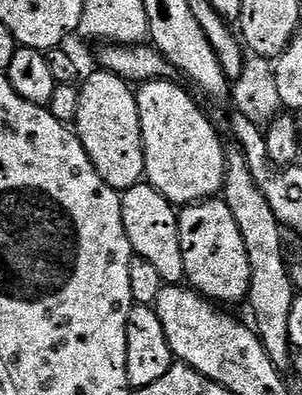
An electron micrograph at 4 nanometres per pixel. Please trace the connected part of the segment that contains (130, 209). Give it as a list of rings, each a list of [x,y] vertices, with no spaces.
[[[137,184],[123,191],[120,207],[124,230],[128,234],[128,242],[133,251],[153,265],[165,283],[179,283],[185,273],[180,243],[180,220],[173,203],[163,198],[151,184]]]

